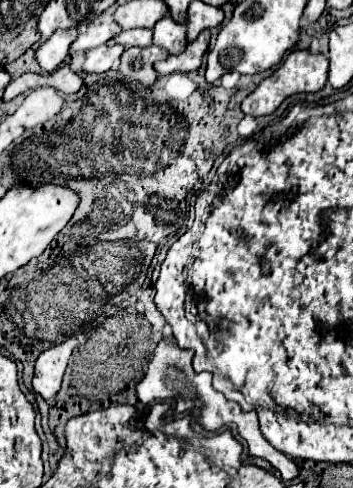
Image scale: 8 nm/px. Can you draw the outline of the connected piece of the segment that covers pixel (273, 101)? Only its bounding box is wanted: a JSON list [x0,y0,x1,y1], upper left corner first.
[241,50,329,116]

